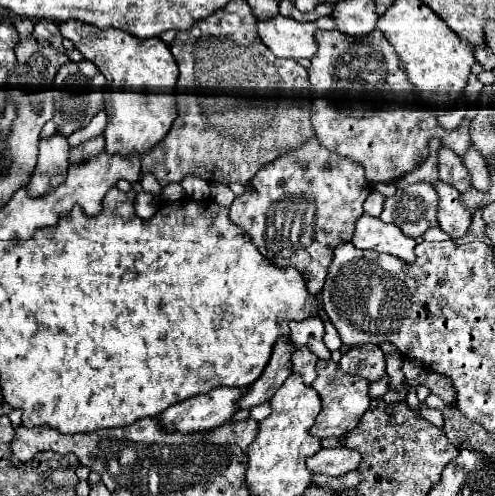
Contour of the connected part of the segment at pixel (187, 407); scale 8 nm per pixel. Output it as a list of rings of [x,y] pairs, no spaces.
[[[221,385],[211,389],[209,393],[193,395],[185,401],[167,407],[167,411],[159,415],[159,421],[165,429],[181,433],[219,427],[237,413],[237,401],[241,399],[241,395],[243,389],[227,387],[225,391],[225,387]]]

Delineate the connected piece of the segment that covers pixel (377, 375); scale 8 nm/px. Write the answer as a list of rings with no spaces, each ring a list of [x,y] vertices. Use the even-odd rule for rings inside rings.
[[[363,345],[363,347],[349,349],[341,357],[339,367],[345,373],[357,373],[359,377],[365,379],[379,381],[381,377],[385,377],[385,359],[377,345]]]

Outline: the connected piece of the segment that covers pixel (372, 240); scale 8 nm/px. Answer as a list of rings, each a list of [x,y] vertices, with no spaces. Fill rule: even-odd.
[[[361,215],[355,221],[355,231],[351,243],[357,249],[373,249],[377,253],[391,253],[407,263],[415,261],[415,239],[405,237],[399,227],[383,223],[379,217]]]

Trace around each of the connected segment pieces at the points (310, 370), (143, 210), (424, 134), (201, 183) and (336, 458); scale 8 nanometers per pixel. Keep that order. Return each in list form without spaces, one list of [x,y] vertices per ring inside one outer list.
[[[301,347],[293,353],[291,361],[293,361],[293,371],[299,373],[307,385],[311,385],[317,377],[315,375],[315,365],[317,365],[319,357],[315,357],[313,351],[307,351],[307,347]]]
[[[140,192],[135,198],[135,213],[142,219],[151,218],[159,208],[158,198],[151,194]]]
[[[313,99],[311,123],[321,145],[363,165],[369,183],[391,183],[419,167],[429,155],[431,139],[439,139],[443,147],[453,149],[459,157],[463,157],[471,147],[469,119],[463,119],[457,129],[447,131],[439,125],[437,113],[421,109],[381,109],[381,115],[351,117],[335,109],[327,99]]]
[[[188,175],[181,182],[187,197],[195,201],[206,201],[210,198],[210,183],[194,175]]]
[[[349,447],[339,449],[321,449],[317,455],[307,459],[307,467],[315,473],[323,473],[329,477],[341,477],[361,463],[359,451],[349,451]]]

